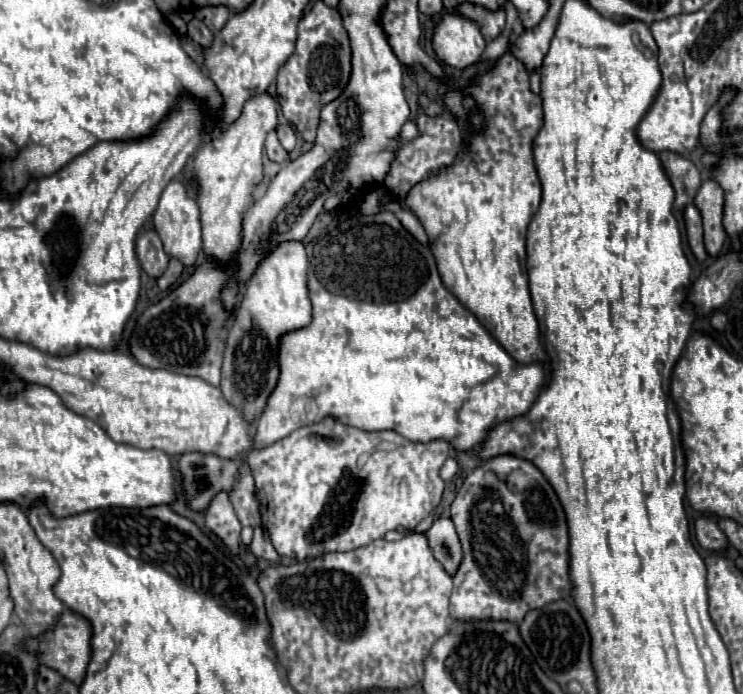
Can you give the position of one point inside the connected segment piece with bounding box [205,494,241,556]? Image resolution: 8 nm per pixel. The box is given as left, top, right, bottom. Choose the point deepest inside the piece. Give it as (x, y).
(220, 518)

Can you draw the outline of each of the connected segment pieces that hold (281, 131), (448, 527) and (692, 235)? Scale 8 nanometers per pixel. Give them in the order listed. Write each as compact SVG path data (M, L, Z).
M283 124L283 126L277 126L277 136L279 136L279 142L281 142L281 146L287 150L287 152L291 152L293 148L295 148L295 132L293 132L293 128L289 126L289 124Z
M445 516L435 518L431 528L425 530L423 534L429 540L429 548L433 550L435 560L441 562L443 570L449 576L455 576L455 572L461 564L461 544L459 544L451 518L445 518Z
M689 204L685 208L685 230L687 230L687 242L689 248L693 250L697 262L705 262L707 260L707 252L703 246L703 228L701 228L701 216L697 212L697 208L693 204Z

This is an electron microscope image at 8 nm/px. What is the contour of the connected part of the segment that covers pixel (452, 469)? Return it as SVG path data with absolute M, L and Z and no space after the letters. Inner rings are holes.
M447 458L445 464L443 464L443 468L441 468L441 472L439 472L439 476L441 476L443 482L451 482L453 476L455 476L455 472L457 472L457 462L453 458Z

